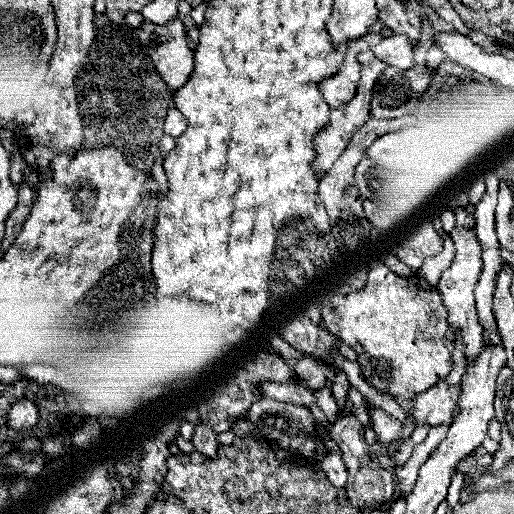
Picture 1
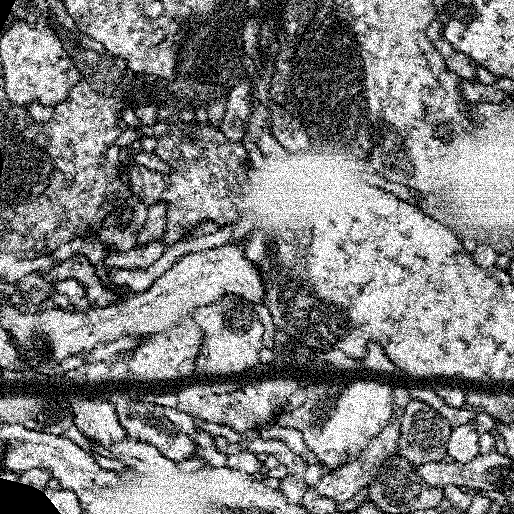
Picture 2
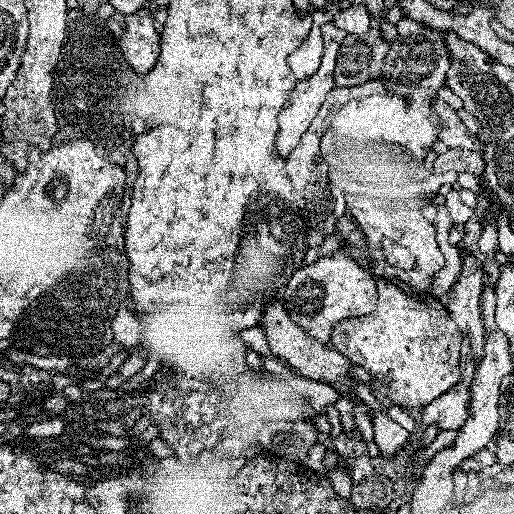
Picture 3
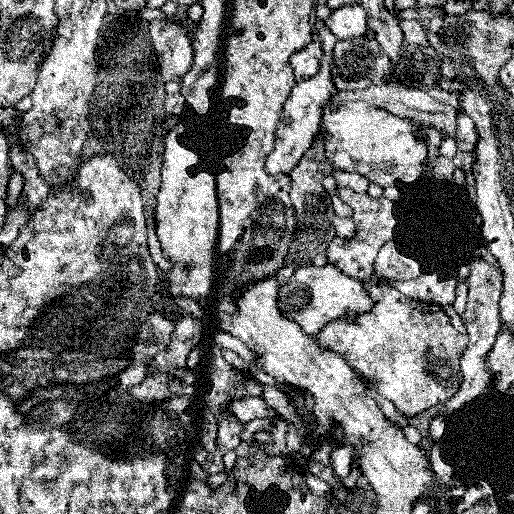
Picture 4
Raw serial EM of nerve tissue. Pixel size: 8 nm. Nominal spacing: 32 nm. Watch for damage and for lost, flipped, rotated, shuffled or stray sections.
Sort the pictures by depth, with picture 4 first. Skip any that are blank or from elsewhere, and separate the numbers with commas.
4, 2, 3, 1

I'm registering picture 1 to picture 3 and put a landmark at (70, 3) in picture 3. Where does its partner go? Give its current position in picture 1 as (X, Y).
(99, 10)

